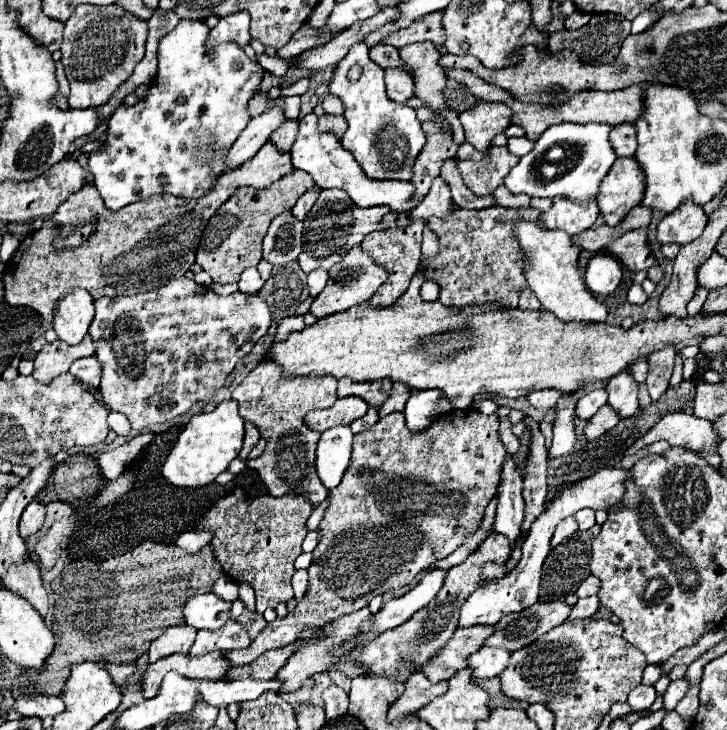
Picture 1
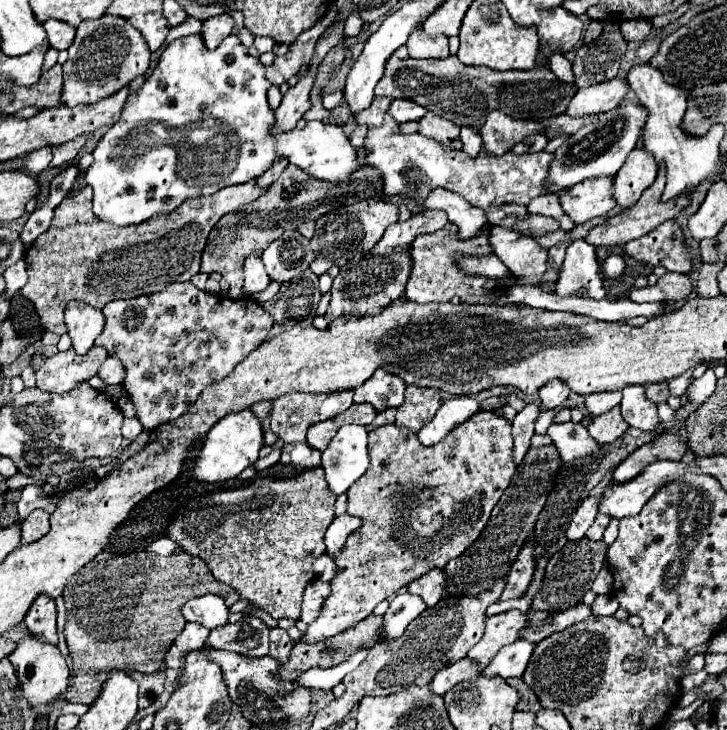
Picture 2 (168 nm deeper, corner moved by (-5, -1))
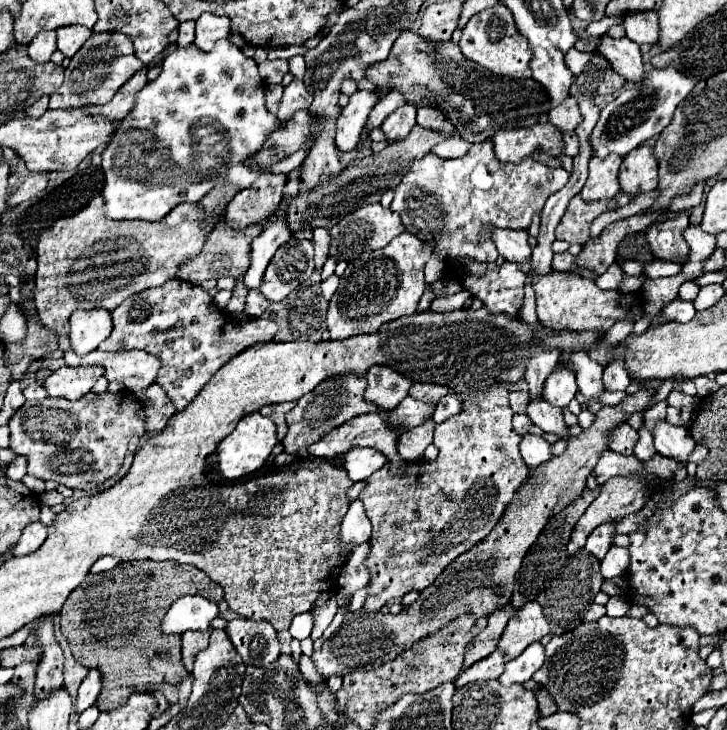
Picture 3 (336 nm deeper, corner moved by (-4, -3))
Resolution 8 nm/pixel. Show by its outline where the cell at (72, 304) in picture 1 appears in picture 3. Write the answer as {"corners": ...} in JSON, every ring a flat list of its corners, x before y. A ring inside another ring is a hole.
{"corners":[[106,309,74,311,70,317,70,341,76,355,88,355,112,333,112,317]]}

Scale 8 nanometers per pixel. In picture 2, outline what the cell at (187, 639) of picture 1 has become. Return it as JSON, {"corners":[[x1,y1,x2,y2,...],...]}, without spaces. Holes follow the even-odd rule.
{"corners":[[187,623,185,629,181,631,181,635,169,647,169,651,165,655,165,665,171,669,177,669,181,665,181,655,187,651,201,649,205,645,207,635,209,635,207,627,197,625,197,623]]}

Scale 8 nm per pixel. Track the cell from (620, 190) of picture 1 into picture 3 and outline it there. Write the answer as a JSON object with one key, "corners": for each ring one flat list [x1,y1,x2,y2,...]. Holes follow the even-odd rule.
{"corners":[[650,145,632,149,620,167,620,187,628,195,648,193,658,187,658,161]]}

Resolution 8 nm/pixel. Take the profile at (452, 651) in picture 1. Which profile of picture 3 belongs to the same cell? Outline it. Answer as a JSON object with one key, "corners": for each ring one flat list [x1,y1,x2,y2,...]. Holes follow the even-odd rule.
{"corners":[[528,601,522,609,518,609,498,643,498,649,506,651,506,661,516,659,530,643,540,641,544,635,550,633,548,621,542,615,542,607,538,601]]}

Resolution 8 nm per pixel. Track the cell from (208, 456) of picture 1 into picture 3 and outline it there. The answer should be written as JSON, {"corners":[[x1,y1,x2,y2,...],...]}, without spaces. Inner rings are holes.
{"corners":[[250,413,246,417,242,417,240,423,236,425,236,429,218,445,220,473,226,479,234,481,234,479,240,479,244,475,250,475,254,471,258,471,260,467,264,467,264,463,272,455,272,449,274,449,276,443,278,443,276,423,270,417,264,417,260,413]]}

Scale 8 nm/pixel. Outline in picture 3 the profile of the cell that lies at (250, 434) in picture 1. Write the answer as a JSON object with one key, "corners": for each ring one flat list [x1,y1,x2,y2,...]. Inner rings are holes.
{"corners":[[278,403,278,405,270,405,270,419,274,419,274,423,278,425,278,439,282,439,284,435,286,435,286,431,288,431,288,425,286,425,286,413,290,411,290,409,294,409,294,405,296,403]]}

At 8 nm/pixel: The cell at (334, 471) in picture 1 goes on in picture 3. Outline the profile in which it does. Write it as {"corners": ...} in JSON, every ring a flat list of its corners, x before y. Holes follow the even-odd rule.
{"corners":[[356,447,354,451,348,451,344,455,344,469,350,473,352,481,364,481,374,471,382,469,386,465,386,455,376,449,364,449]]}

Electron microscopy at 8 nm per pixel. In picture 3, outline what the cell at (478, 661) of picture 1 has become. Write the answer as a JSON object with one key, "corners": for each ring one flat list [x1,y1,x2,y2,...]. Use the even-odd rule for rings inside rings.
{"corners":[[532,643,520,657,506,663,506,671,500,677,502,685,524,683,544,665,544,647,542,643]]}

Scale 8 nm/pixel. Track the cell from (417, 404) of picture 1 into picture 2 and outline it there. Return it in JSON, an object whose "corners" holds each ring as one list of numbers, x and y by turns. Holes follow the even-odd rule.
{"corners":[[443,397,437,413,433,419,427,421,417,431,417,439,423,445,435,445,439,443,449,431,453,431,459,423,467,421,473,413,479,411,479,401,473,397]]}

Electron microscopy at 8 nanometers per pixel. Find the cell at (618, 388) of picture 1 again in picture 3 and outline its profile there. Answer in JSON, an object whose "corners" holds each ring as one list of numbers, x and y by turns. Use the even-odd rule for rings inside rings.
{"corners":[[658,421,654,431,654,445,662,457,670,457,676,463,686,465,696,447,696,441,686,427,674,427,668,421]]}

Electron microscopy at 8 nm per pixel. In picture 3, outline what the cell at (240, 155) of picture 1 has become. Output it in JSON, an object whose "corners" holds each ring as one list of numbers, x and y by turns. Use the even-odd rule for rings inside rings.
{"corners":[[294,79,288,87,284,87,278,117,286,119,286,115,292,115,298,109,308,109,310,103,312,103,312,95,308,93,308,89,304,87,304,83,300,79]]}

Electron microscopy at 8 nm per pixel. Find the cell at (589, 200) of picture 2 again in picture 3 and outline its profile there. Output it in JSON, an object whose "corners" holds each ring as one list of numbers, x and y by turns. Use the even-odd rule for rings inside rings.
{"corners":[[608,155,604,159,592,157,590,175,580,193,582,199,598,201,598,199,614,197,620,191,620,183,618,183,620,165,622,165,622,157,618,157,618,155]]}

